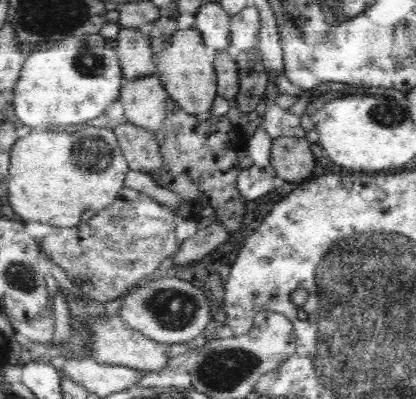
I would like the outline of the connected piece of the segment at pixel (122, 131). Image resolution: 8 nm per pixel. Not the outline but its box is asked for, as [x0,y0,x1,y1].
[112,122,164,174]

